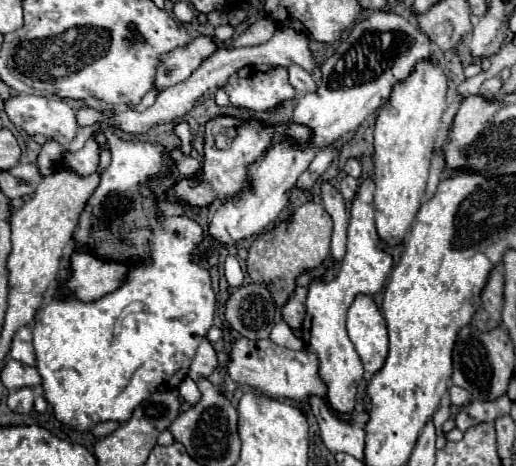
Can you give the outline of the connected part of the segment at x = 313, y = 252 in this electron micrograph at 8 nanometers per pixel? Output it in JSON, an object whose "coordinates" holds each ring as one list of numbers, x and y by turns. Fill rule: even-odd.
{"coordinates":[[308,201,300,205,290,215,290,221,278,221,270,231,256,237,256,241,248,249,248,259,246,259,246,269,250,279,254,283,266,285,274,301,278,305,284,305,288,301,288,295,296,287,296,277,300,275,300,271,314,269,328,259,330,233,332,233,332,219,320,203]]}

